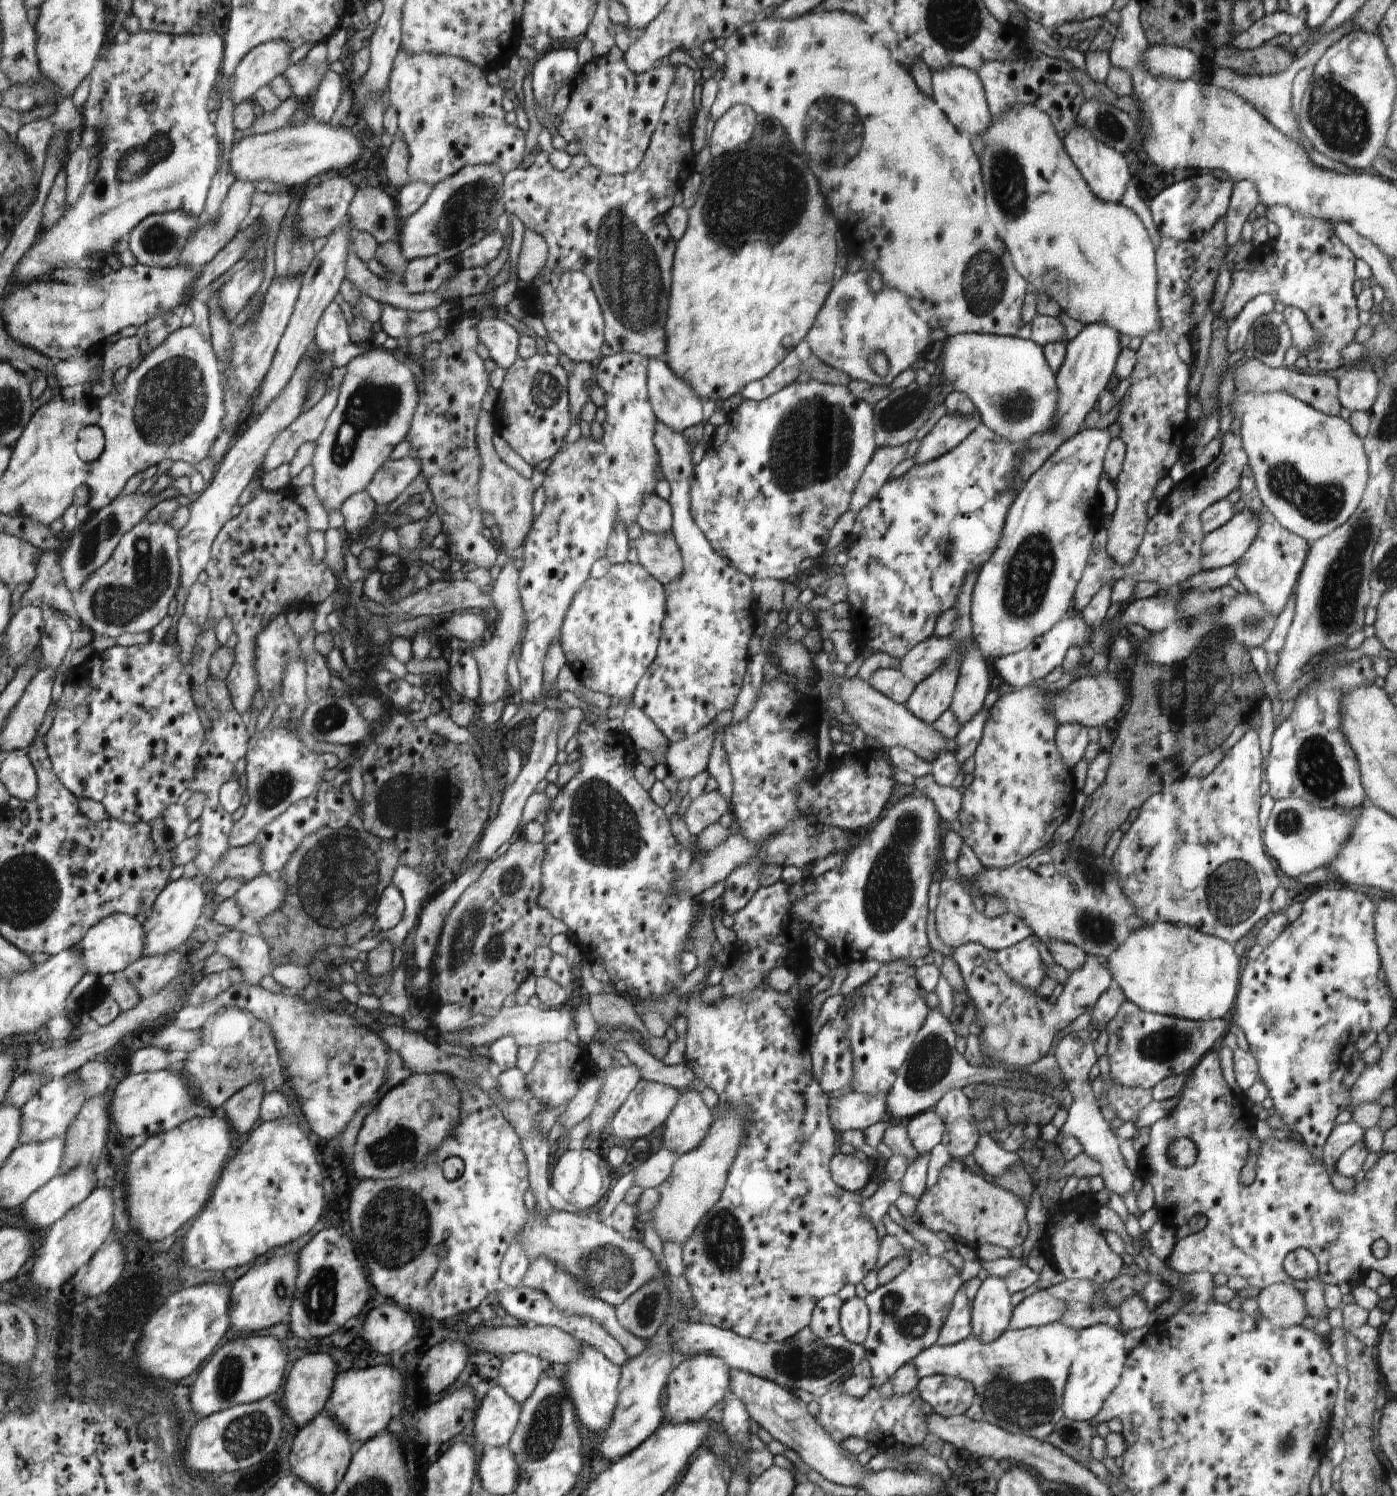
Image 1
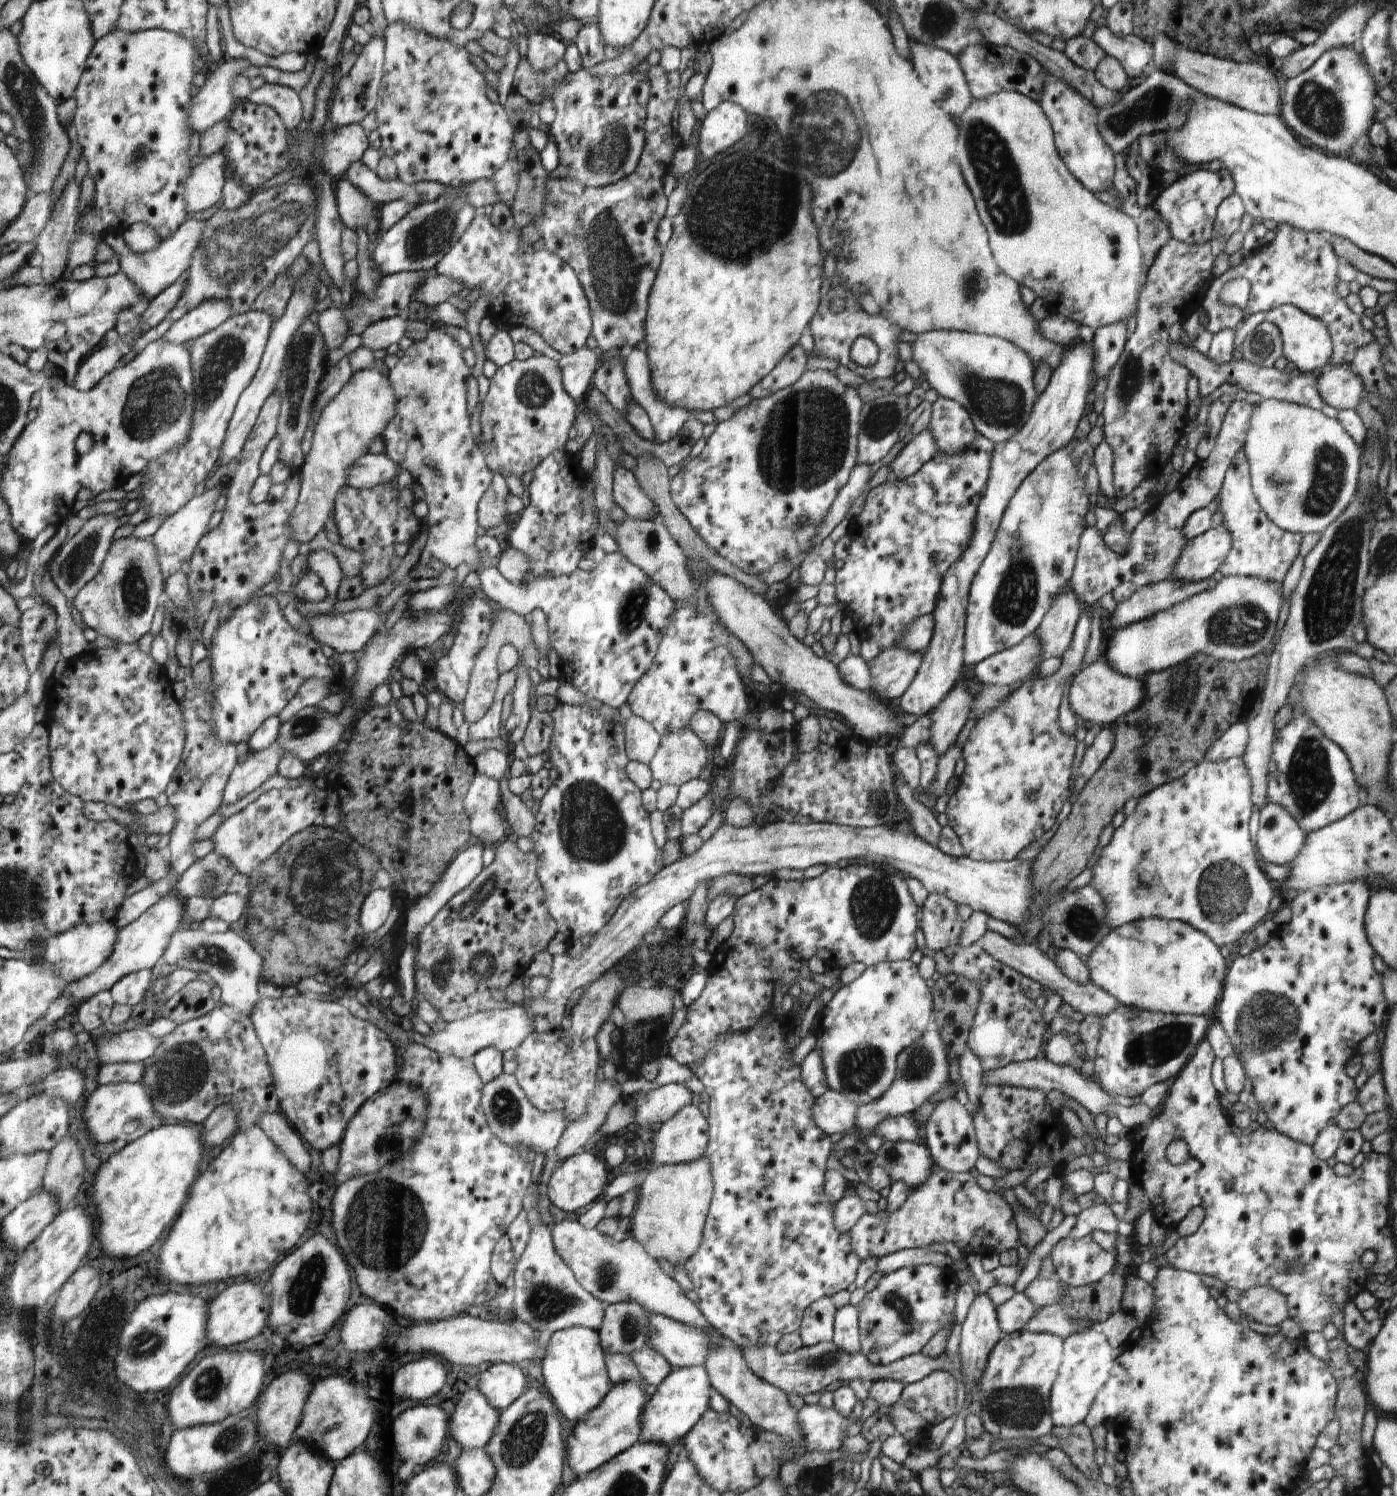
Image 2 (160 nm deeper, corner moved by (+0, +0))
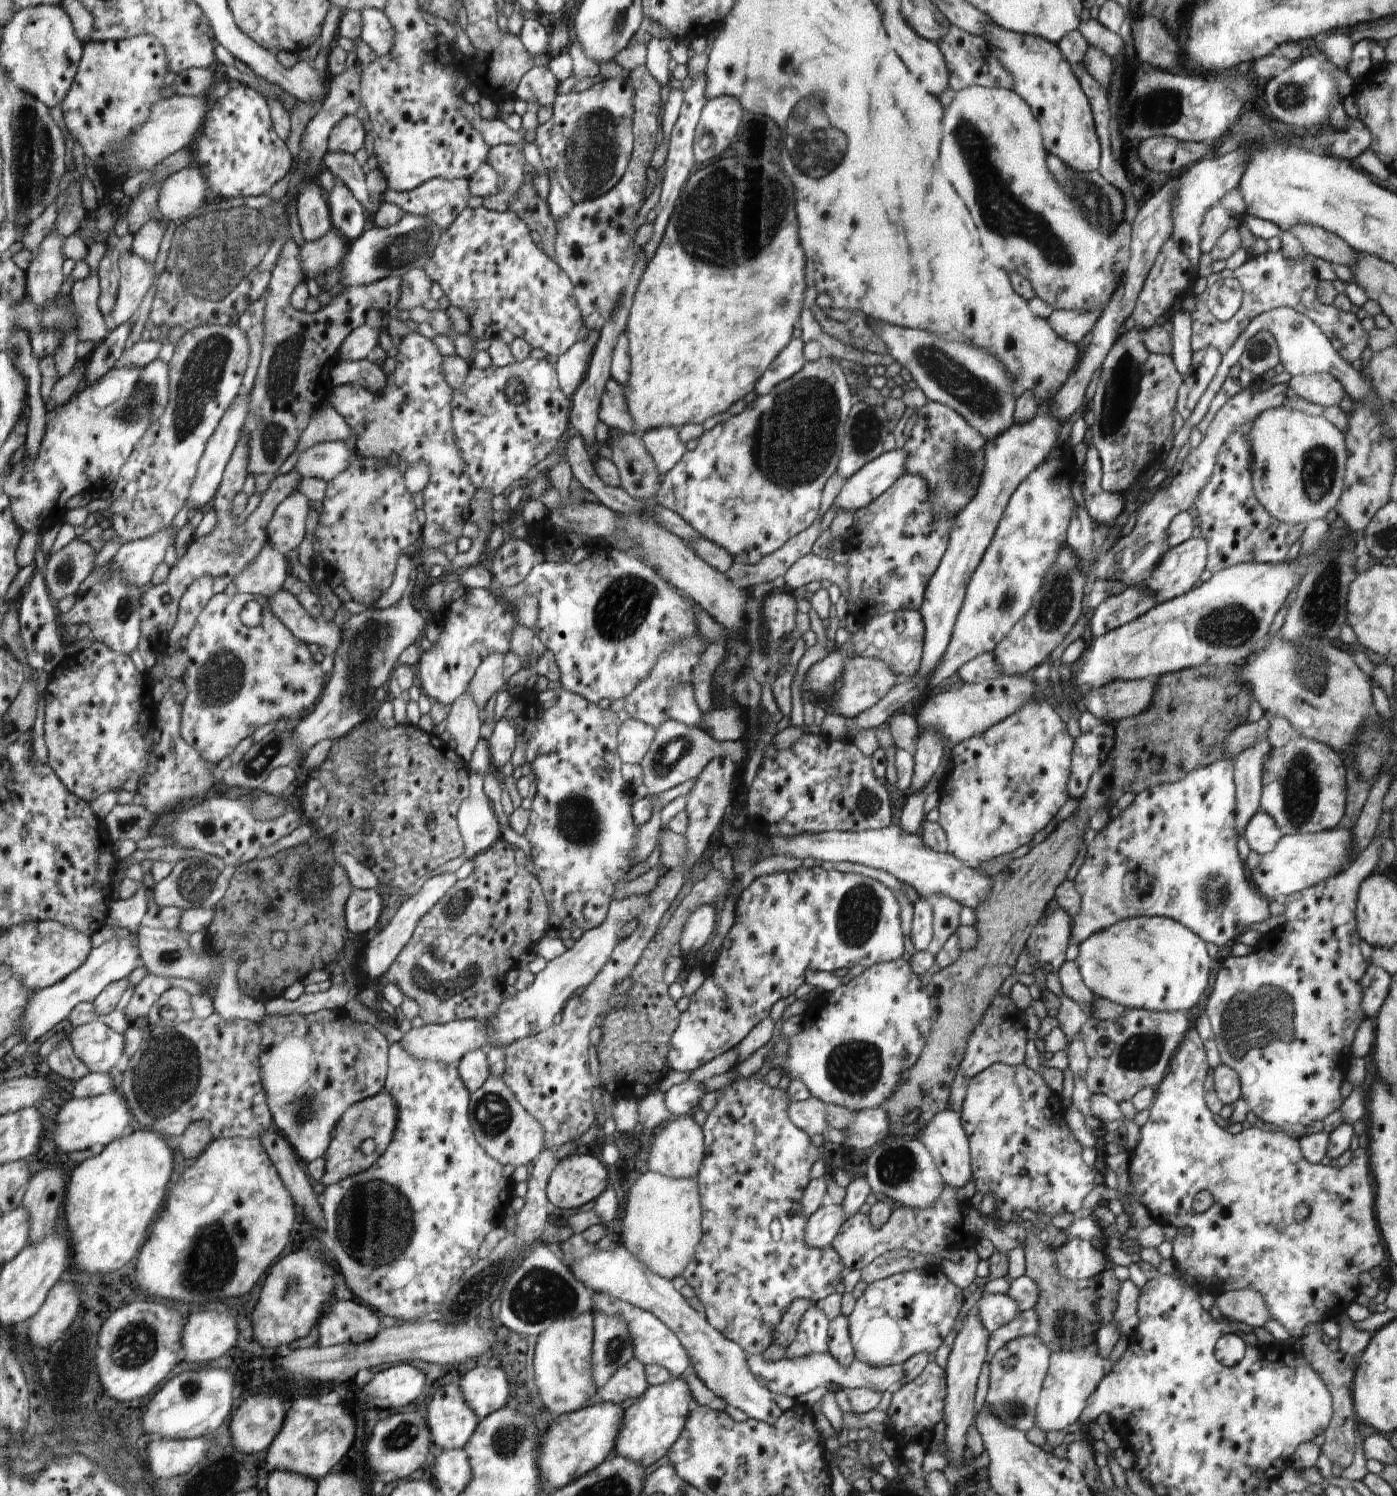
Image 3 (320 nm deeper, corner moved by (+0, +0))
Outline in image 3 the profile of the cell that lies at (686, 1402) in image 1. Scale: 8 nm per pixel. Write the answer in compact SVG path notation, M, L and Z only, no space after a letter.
M673 1378L661 1385L649 1385L645 1393L627 1408L622 1430L611 1456L626 1457L644 1467L658 1462L682 1434L690 1416L692 1402L695 1401L683 1379Z

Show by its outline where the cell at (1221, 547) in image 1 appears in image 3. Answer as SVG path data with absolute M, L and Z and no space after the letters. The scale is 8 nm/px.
M1199 535L1168 549L1148 579L1147 589L1156 603L1163 603L1186 594L1196 582L1207 561L1207 544Z

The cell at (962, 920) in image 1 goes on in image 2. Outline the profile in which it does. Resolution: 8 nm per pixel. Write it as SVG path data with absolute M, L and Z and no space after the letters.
M932 892L922 904L922 934L926 946L932 950L951 952L957 946L961 926L956 907L958 905L947 896Z

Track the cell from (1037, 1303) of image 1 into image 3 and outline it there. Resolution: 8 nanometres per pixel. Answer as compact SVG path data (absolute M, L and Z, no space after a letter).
M983 1292L975 1305L978 1318L989 1333L1008 1324L1019 1313L1017 1302L1008 1294Z

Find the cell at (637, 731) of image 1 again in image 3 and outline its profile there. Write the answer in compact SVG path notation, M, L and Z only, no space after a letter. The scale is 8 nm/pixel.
M629 718L622 722L617 736L617 753L624 763L638 765L650 748L655 728Z

